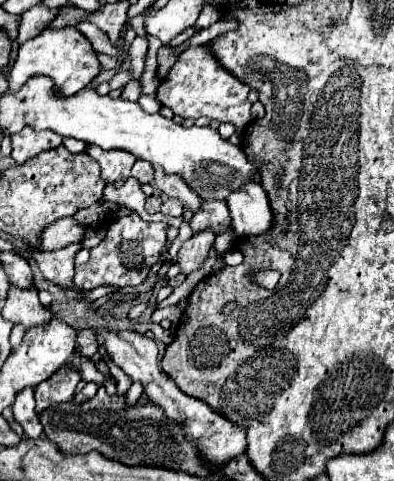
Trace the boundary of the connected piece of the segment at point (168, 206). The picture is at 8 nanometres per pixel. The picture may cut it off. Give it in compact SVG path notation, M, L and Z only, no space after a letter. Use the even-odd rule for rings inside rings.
M166 199L160 213L168 215L168 217L180 217L184 213L184 207L182 207L182 203L178 203L178 199Z

